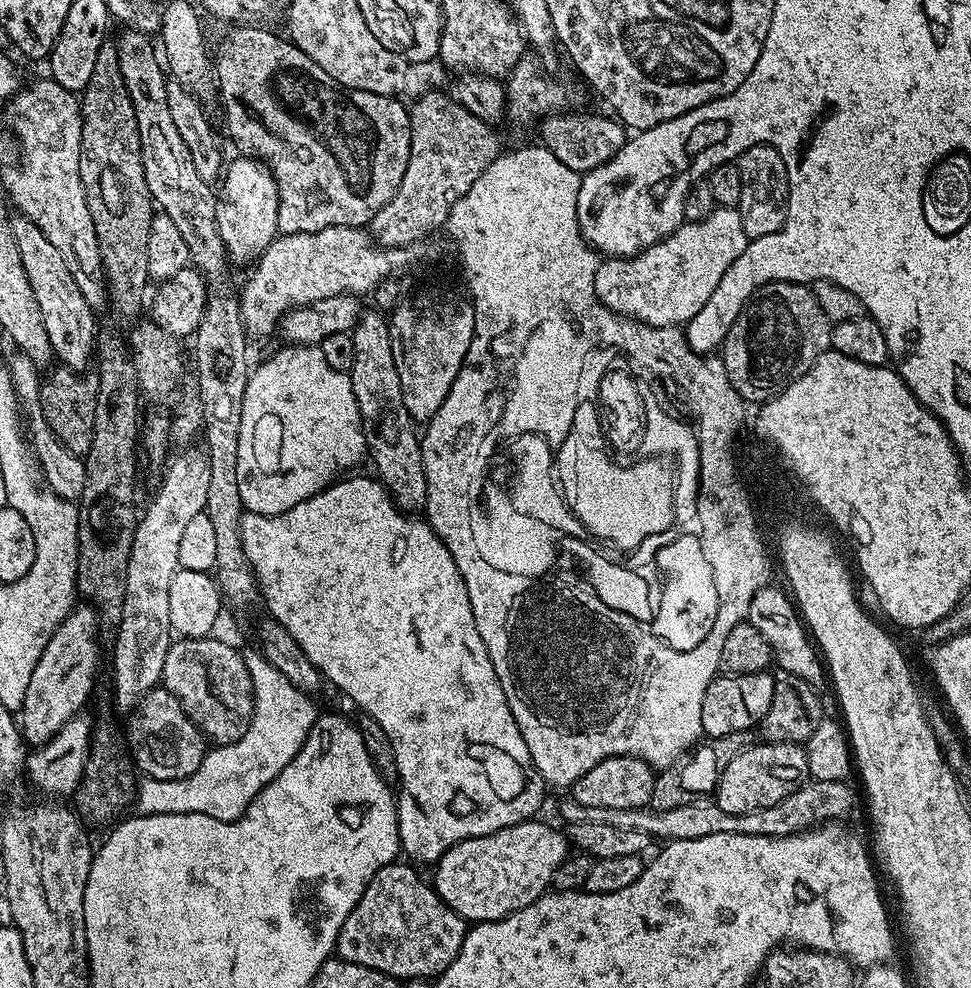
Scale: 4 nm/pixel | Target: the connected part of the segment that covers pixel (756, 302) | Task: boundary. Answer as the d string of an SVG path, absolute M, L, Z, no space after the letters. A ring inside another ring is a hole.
M774 282L765 284L734 318L734 326L726 334L722 345L722 359L726 366L726 374L738 390L738 394L746 402L760 400L767 402L782 390L786 390L802 374L806 374L818 357L831 349L832 324L822 314L822 306L814 298L811 287L790 282Z

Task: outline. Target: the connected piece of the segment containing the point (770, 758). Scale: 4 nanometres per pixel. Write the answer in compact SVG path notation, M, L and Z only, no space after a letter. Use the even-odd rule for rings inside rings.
M757 742L725 763L716 783L714 803L730 814L774 806L774 802L782 802L782 798L794 794L808 779L806 754L801 745Z

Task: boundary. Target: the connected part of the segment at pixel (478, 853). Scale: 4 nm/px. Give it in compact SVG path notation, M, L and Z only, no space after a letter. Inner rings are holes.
M540 818L523 820L520 824L506 826L494 834L460 840L452 848L447 848L442 858L434 865L434 887L442 902L446 902L446 906L450 906L450 910L457 912L463 920L500 920L503 916L514 914L545 895L554 878L554 870L558 870L558 866L569 855L570 845L563 831L555 832L550 825L543 824Z

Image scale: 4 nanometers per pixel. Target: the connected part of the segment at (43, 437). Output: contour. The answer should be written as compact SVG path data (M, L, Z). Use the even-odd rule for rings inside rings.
M21 354L9 355L7 357L10 378L13 380L13 388L19 400L19 407L26 417L26 432L30 437L30 447L36 454L36 461L40 463L40 472L44 476L44 483L54 494L58 494L63 500L79 501L82 490L86 486L86 470L84 461L76 456L66 446L62 446L60 439L50 430L46 418L42 414L40 405L40 385L42 383L41 373L38 374L38 366L30 362Z

